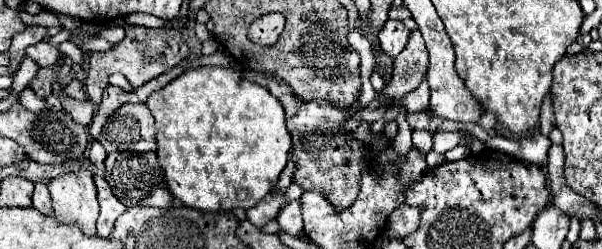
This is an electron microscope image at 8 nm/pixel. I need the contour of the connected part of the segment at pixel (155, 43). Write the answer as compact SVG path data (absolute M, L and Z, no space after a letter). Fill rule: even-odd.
M126 25L126 37L112 47L106 53L90 53L88 57L88 75L84 79L86 95L92 103L100 103L102 91L108 85L108 77L112 73L122 73L134 87L144 85L146 81L166 73L168 69L176 67L188 57L188 45L182 39L182 33L174 27L160 27L160 29L148 29L148 27L134 27Z

